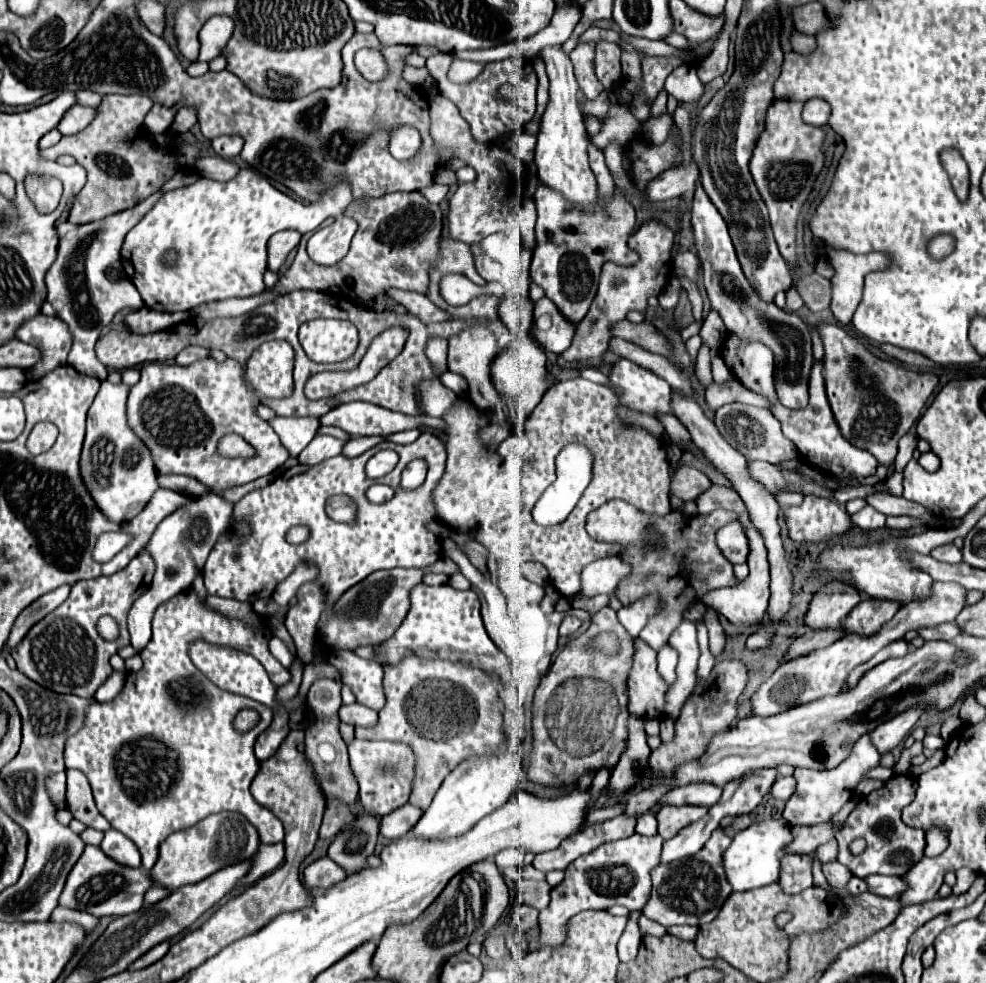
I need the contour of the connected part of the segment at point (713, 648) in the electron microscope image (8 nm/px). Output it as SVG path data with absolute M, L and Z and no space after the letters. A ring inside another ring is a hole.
M706 606L706 628L708 628L708 636L710 636L710 652L718 658L722 654L726 638L724 638L722 626L716 620L716 612L710 606Z

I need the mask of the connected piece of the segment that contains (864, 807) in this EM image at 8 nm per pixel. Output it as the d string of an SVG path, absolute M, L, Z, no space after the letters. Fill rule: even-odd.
M894 774L880 790L874 790L868 796L864 796L846 818L846 824L836 832L838 862L848 866L854 876L858 878L866 878L868 874L900 876L912 864L922 860L924 846L926 846L924 830L906 826L900 818L902 808L914 800L914 788L916 788L916 782L910 776ZM854 838L864 838L868 842L868 848L860 856L852 856L846 848Z

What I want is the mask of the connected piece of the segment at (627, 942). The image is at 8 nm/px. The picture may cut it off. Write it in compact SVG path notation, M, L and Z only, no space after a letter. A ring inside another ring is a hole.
M630 912L630 918L628 918L628 926L618 942L618 956L620 956L620 962L630 962L634 960L634 956L638 954L638 944L640 944L640 926L638 926L638 918L642 916L642 912Z

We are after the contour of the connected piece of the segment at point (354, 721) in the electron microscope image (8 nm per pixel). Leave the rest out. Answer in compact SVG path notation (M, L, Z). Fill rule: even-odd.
M350 704L340 708L340 720L350 726L374 726L378 722L378 712L362 706L362 704Z

